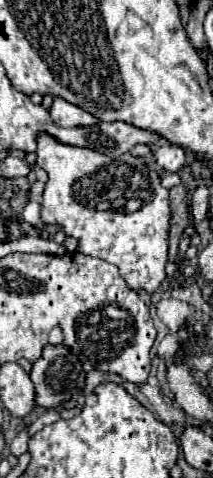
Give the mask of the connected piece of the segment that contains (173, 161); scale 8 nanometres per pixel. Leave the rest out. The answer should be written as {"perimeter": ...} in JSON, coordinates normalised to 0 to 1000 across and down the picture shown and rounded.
{"perimeter":[[[765,301],[728,314],[728,339],[775,356],[775,360],[840,360],[869,343],[869,314],[850,305],[812,301]]]}

